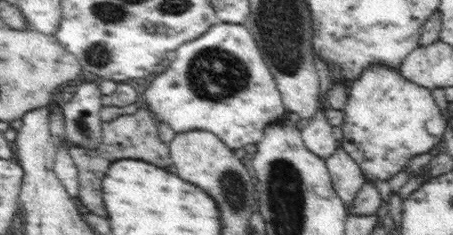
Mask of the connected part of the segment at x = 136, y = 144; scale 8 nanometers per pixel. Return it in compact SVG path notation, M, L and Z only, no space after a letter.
M138 108L134 114L124 114L124 116L118 116L114 120L105 122L102 126L102 144L98 148L94 150L82 148L81 146L70 146L68 148L70 156L78 169L78 198L82 206L86 206L89 209L91 218L106 218L108 216L101 186L105 172L114 160L138 158L138 160L150 162L154 166L162 166L162 168L170 166L169 145L160 142L160 138L158 138L159 130L156 128L156 124L158 122L156 122L150 109Z

